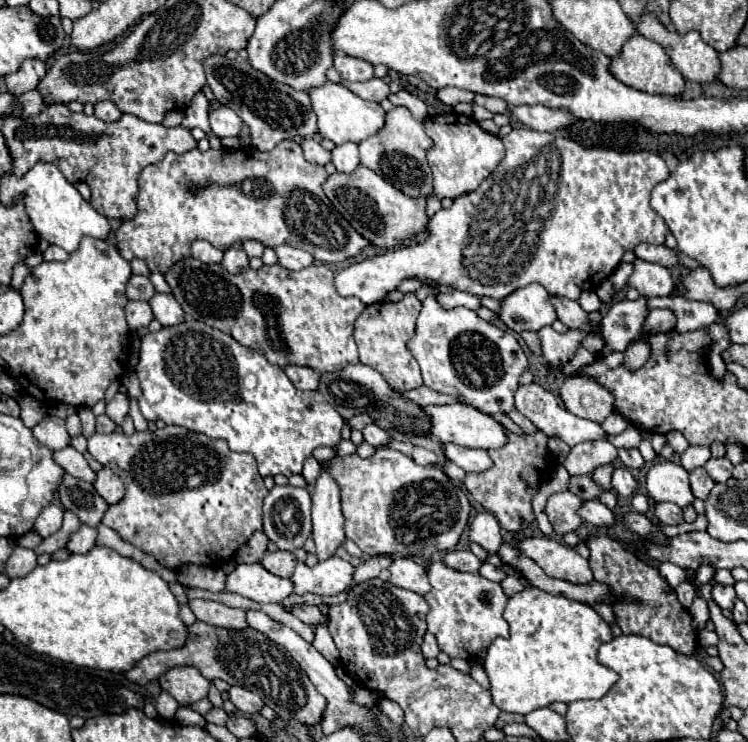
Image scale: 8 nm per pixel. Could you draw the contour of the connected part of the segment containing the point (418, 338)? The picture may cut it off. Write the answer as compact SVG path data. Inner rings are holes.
M433 295L425 297L421 305L415 335L407 345L421 367L423 383L489 415L507 415L513 411L513 393L519 387L521 373L529 367L527 355L517 337L511 331L483 321L467 307L447 311Z

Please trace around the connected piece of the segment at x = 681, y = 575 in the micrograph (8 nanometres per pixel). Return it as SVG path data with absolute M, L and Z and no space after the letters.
M661 563L659 575L663 575L663 579L674 589L685 581L685 571L673 563Z

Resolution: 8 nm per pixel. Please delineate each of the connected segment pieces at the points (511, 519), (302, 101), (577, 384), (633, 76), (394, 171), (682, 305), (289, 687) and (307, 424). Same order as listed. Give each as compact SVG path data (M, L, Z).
M539 431L527 437L517 437L509 433L509 441L499 449L491 449L489 457L493 459L495 467L485 473L467 473L465 487L477 503L481 503L489 513L497 517L501 527L511 533L521 533L527 525L535 521L531 499L537 489L549 479L555 465L555 459L547 449L547 435Z
M211 55L203 61L203 71L215 99L233 107L245 121L251 131L251 145L257 151L271 151L283 139L301 139L317 133L317 117L313 113L309 93L295 91L267 79L267 75L255 71L245 59L231 61L225 55Z
M571 375L565 377L561 385L561 399L569 413L577 417L591 419L601 423L607 415L611 415L615 397L603 385L595 383L589 375Z
M635 33L623 45L619 57L611 59L611 73L619 81L623 81L625 85L629 85L633 89L639 89L639 91L645 91L645 93L659 93L659 95L673 95L673 97L677 97L677 95L681 95L685 91L685 79L675 69L675 65L671 63L667 51L659 43L647 39L647 37L639 35L639 33Z
M395 107L393 111L387 113L385 127L377 135L359 143L361 165L383 175L391 185L399 187L399 191L403 191L405 195L425 199L433 193L433 173L425 157L431 147L433 143L431 143L431 137L425 135L423 123L415 121L409 109Z
M655 297L647 301L647 309L669 307L677 315L677 327L673 333L687 333L695 329L707 329L717 321L719 313L713 305L703 301L689 301L681 297Z
M197 621L189 627L189 637L185 647L171 649L171 651L155 651L141 659L131 671L127 671L127 679L145 685L153 679L159 679L165 675L171 667L195 667L201 671L201 675L209 681L223 679L229 685L241 685L253 693L257 693L265 705L269 705L273 711L277 711L283 719L297 719L301 723L317 725L323 711L325 711L325 699L319 695L319 691L313 687L313 683L307 679L299 663L283 651L277 643L267 639L267 635L247 627L243 631L229 631L221 627L207 625L203 621Z
M195 319L143 335L141 357L135 373L143 391L137 405L147 421L161 419L167 425L181 425L189 431L203 433L209 439L225 439L231 451L253 453L261 477L273 477L279 473L291 477L301 473L303 461L311 457L313 449L323 445L335 447L341 441L345 421L319 391L295 389L281 367L271 365L261 353L243 347L231 335Z

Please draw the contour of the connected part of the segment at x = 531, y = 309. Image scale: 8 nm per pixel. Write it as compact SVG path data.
M531 283L503 299L499 319L511 331L521 333L539 331L545 325L553 325L553 321L557 321L557 315L551 303L551 293L543 285Z

